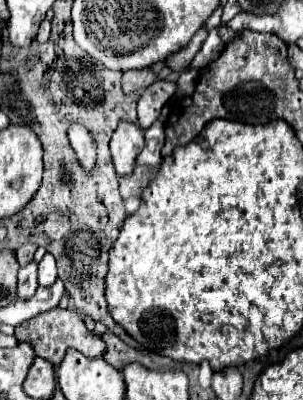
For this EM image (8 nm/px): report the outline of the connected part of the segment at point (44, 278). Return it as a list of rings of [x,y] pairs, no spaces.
[[[50,252],[44,254],[44,258],[40,260],[38,264],[38,284],[40,286],[50,286],[54,284],[58,278],[58,272],[56,272],[56,260]]]

